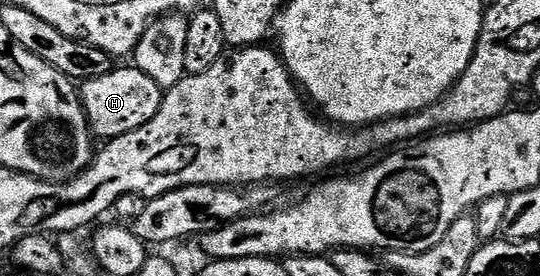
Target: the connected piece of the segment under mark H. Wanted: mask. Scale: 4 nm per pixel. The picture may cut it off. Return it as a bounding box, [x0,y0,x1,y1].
[81,65,165,141]

